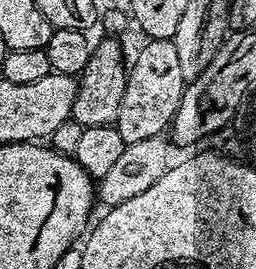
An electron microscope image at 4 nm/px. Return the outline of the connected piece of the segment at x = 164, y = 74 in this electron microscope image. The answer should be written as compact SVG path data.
M149 40L137 52L137 57L132 57L128 65L127 86L123 90L123 103L119 106L119 118L115 127L119 134L123 134L126 146L135 142L143 142L143 138L155 138L170 131L175 114L181 105L181 99L187 87L187 81L179 67L179 53L175 51L172 40Z

